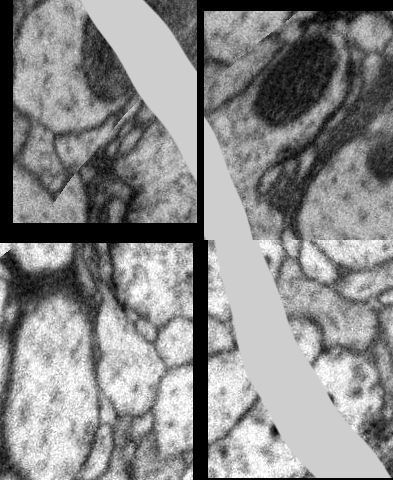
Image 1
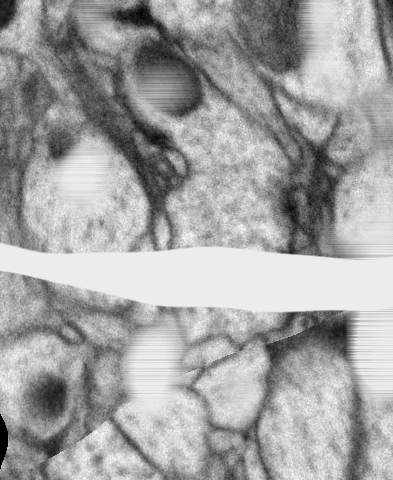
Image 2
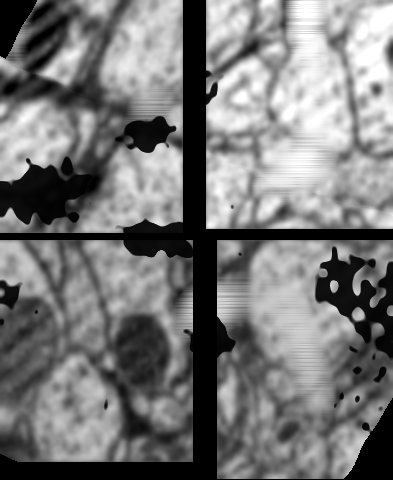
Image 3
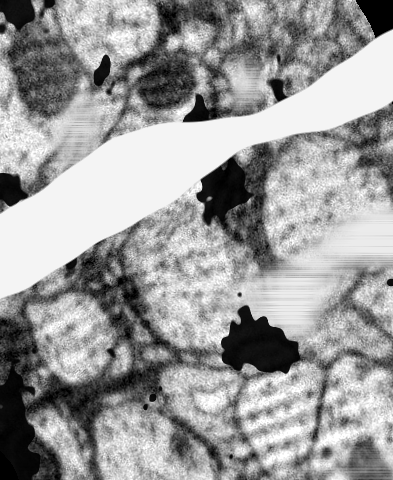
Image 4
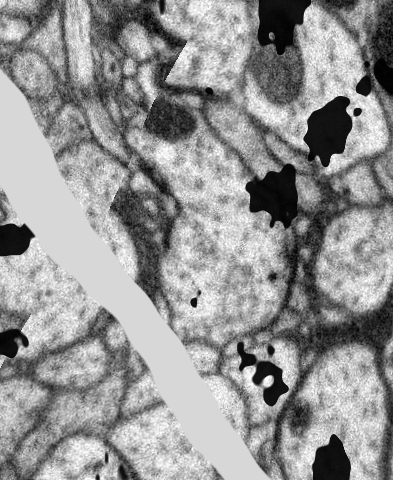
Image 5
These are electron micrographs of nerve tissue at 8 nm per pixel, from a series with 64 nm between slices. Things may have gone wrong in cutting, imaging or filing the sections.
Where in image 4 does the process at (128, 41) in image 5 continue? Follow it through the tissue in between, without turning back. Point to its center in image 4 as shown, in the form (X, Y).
(199, 35)

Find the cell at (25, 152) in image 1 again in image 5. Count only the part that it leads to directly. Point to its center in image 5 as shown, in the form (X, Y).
(358, 185)

